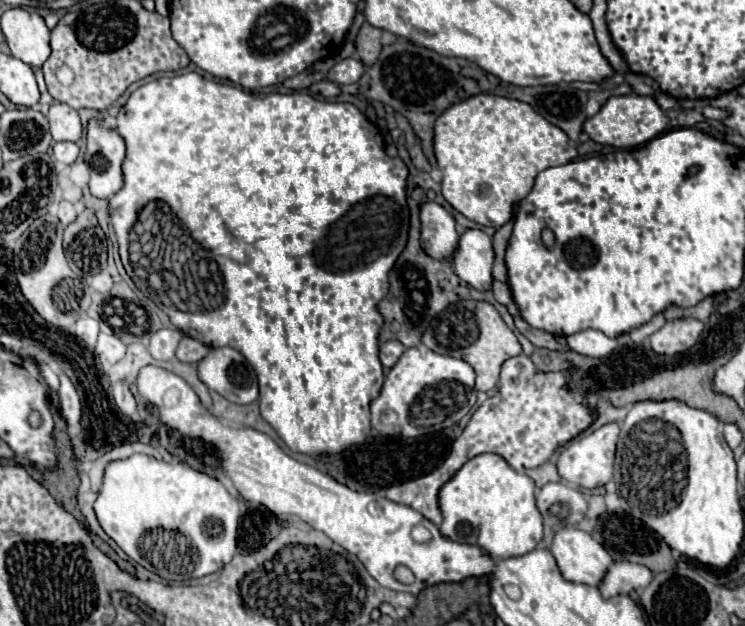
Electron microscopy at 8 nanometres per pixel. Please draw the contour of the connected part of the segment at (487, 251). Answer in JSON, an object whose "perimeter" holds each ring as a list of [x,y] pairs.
{"perimeter":[[[464,230],[458,238],[458,248],[450,258],[450,264],[454,266],[454,272],[472,288],[490,290],[494,264],[490,236],[482,230]]]}

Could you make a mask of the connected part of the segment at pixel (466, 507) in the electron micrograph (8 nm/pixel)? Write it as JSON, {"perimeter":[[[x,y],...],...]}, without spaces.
{"perimeter":[[[498,454],[470,458],[438,492],[444,538],[482,548],[490,558],[524,556],[542,540],[542,516],[534,500],[534,480],[518,474]]]}

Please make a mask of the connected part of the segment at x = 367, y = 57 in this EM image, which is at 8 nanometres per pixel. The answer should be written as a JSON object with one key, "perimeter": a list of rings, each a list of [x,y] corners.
{"perimeter":[[[368,22],[362,24],[362,28],[358,32],[358,38],[356,38],[356,50],[358,50],[358,56],[360,56],[360,60],[366,68],[372,66],[380,56],[380,50],[382,50],[380,38],[382,38],[380,28],[370,26]]]}

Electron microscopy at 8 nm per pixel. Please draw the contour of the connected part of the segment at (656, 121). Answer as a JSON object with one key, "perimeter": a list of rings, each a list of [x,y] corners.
{"perimeter":[[[628,94],[628,96],[608,98],[608,102],[600,108],[600,112],[584,122],[584,132],[598,144],[610,144],[616,148],[634,148],[662,134],[668,122],[670,120],[666,112],[658,106],[658,102],[652,96]]]}

